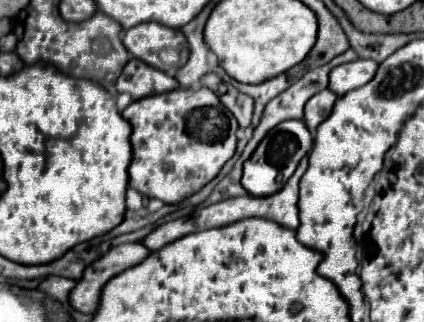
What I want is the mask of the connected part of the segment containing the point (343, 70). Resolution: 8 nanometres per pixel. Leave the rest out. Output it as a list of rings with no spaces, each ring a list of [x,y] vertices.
[[[355,60],[355,62],[347,62],[341,64],[337,68],[331,70],[329,74],[329,88],[337,94],[343,96],[353,88],[361,88],[365,86],[369,80],[373,80],[377,72],[377,62],[371,60]]]

